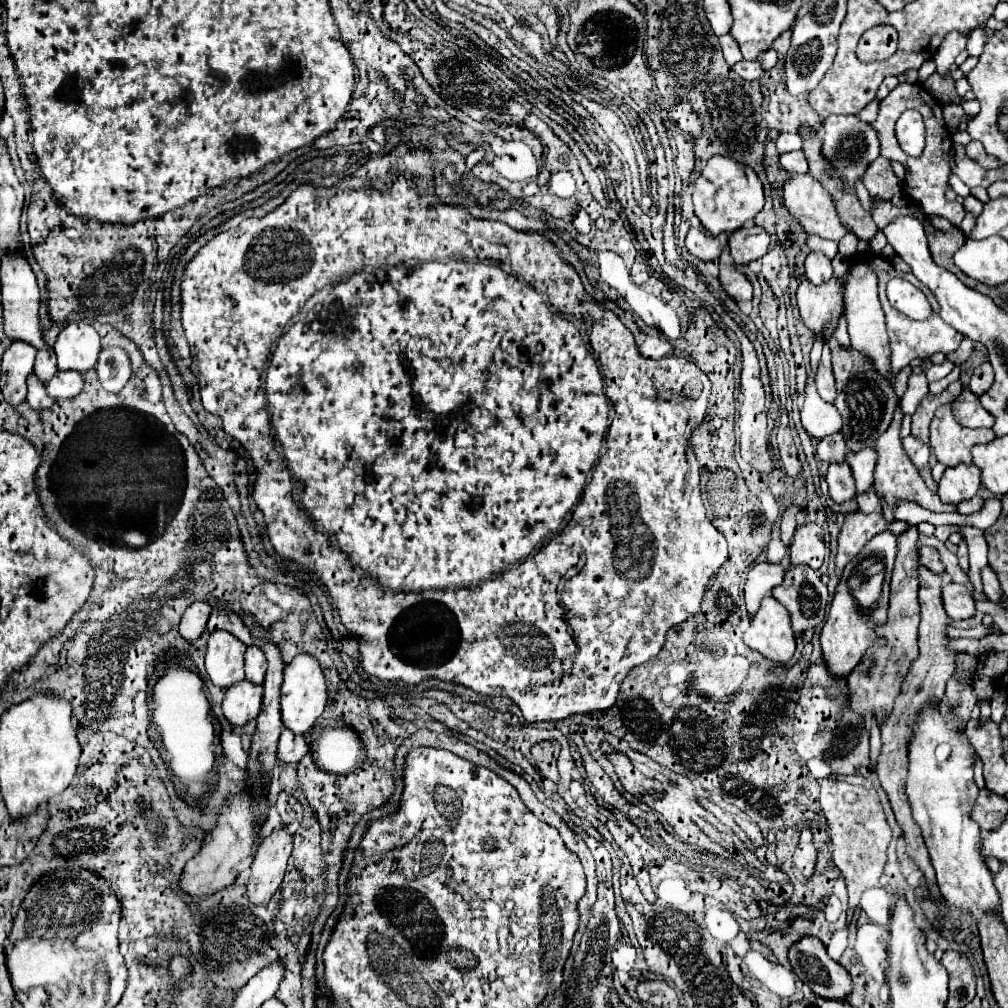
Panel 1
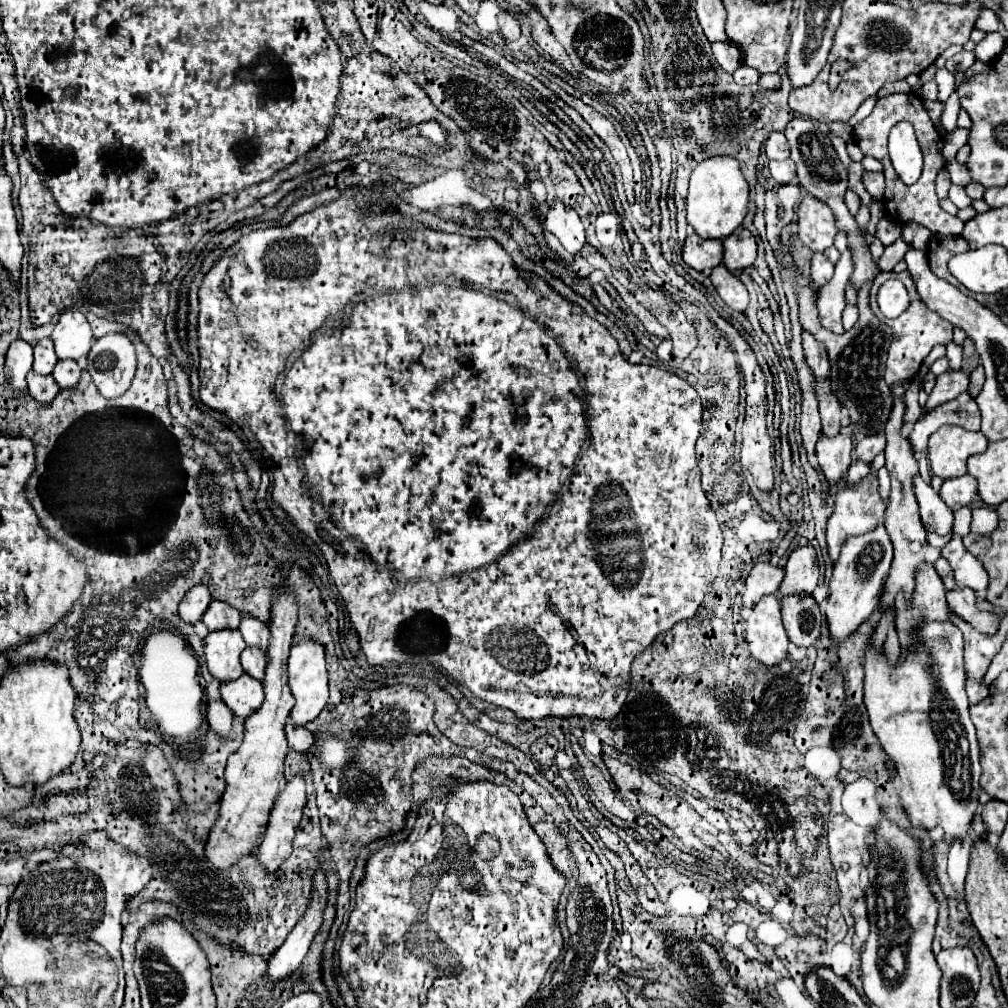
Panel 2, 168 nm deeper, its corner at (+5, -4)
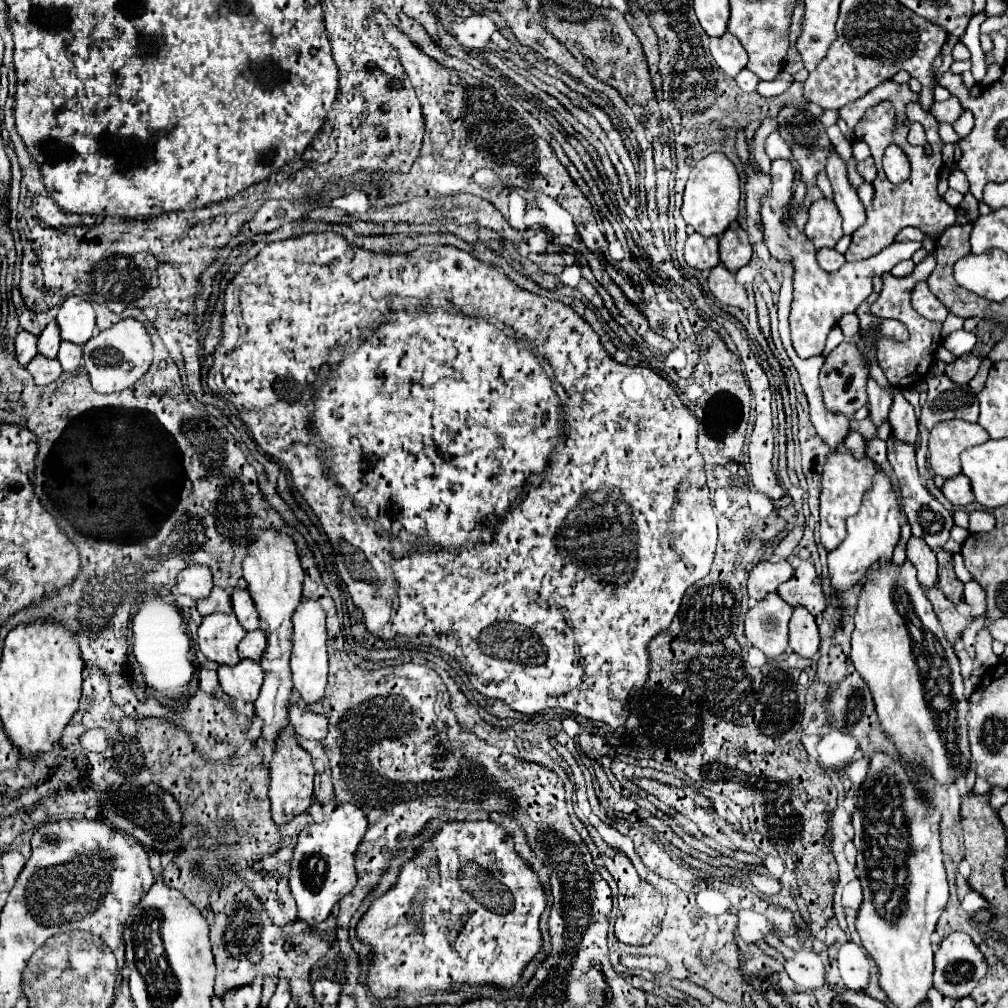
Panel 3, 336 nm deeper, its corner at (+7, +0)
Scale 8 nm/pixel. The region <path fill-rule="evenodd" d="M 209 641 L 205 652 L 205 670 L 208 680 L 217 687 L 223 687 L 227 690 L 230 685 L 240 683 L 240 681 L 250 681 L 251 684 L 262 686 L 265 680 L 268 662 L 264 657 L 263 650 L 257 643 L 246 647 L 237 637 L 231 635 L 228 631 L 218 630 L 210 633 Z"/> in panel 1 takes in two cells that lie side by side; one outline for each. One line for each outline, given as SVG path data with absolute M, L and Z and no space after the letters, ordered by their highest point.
M228 631L210 633L205 652L205 670L208 680L227 690L230 685L246 680L244 656L246 645Z
M254 643L251 647L247 647L244 656L246 681L262 686L263 680L265 680L267 666L267 659L264 657L263 650L260 649L257 643Z

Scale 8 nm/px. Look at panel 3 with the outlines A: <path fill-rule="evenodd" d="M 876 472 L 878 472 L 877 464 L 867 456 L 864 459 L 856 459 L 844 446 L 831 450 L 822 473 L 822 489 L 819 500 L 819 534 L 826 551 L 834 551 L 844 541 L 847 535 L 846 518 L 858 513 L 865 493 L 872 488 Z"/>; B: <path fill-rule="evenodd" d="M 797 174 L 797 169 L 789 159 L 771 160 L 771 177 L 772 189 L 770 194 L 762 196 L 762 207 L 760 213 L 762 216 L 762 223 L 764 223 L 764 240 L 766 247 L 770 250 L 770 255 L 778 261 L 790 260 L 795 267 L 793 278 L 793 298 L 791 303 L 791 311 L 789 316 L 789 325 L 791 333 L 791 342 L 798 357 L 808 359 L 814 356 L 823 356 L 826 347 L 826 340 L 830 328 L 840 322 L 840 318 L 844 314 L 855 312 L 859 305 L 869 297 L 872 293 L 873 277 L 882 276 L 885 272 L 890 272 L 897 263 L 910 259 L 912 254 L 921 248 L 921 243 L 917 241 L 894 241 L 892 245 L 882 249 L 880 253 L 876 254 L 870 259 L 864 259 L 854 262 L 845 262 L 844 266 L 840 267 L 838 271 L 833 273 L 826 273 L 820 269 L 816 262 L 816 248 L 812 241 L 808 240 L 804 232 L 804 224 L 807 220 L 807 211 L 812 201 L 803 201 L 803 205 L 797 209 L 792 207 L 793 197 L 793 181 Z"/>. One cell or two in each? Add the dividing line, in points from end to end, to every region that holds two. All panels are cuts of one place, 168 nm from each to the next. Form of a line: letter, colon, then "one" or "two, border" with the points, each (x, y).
A: one
B: one

